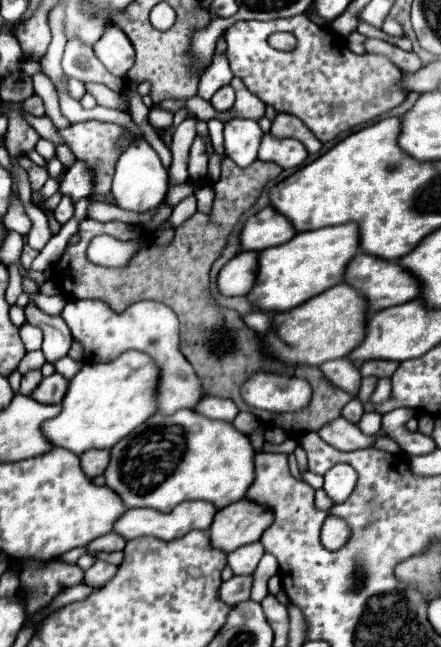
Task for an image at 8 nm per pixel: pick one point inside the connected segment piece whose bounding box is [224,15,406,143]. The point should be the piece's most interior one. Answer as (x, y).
(331, 89)

